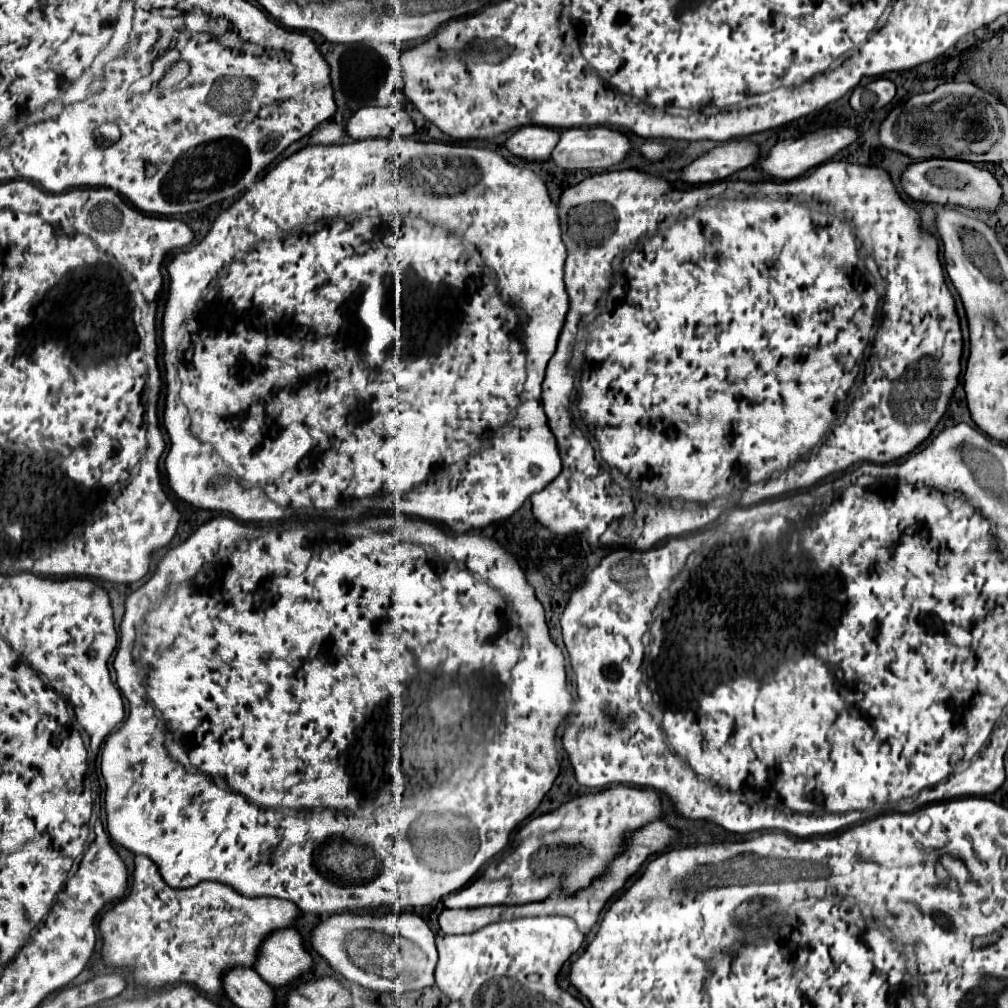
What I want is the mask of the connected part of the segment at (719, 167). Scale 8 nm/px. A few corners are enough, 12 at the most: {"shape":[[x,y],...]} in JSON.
{"shape":[[729,141],[681,169],[687,185],[717,183],[755,163],[753,143]]}

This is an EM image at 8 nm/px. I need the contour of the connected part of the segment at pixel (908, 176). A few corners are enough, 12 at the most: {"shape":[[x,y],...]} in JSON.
{"shape":[[923,159],[901,173],[917,201],[995,211],[1001,185],[959,159]]}

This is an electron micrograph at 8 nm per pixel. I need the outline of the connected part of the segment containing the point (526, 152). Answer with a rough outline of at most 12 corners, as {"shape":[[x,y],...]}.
{"shape":[[549,127],[517,129],[505,147],[509,153],[547,161],[559,141]]}

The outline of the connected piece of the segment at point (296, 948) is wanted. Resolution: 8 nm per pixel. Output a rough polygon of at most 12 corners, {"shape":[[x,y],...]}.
{"shape":[[277,929],[261,943],[253,969],[287,985],[311,969],[301,935]]}

